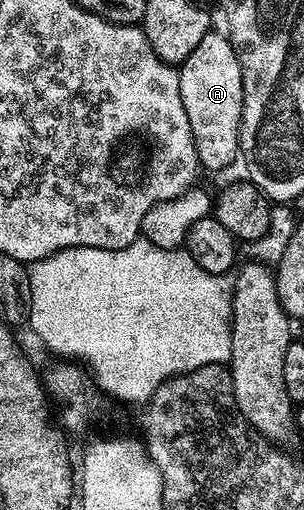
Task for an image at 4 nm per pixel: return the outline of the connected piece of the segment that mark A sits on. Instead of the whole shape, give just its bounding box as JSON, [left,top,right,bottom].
[179,31,244,169]

